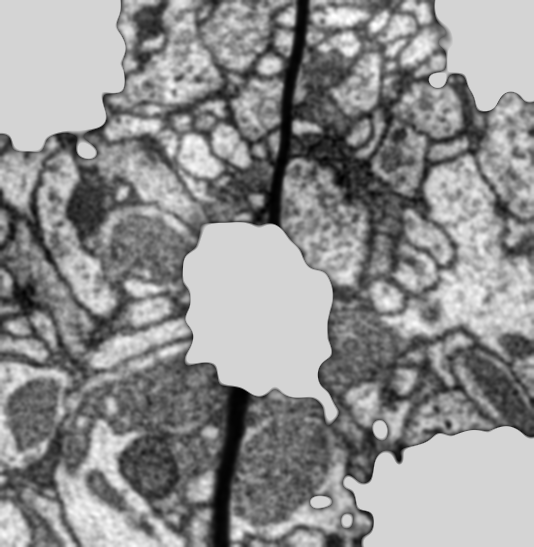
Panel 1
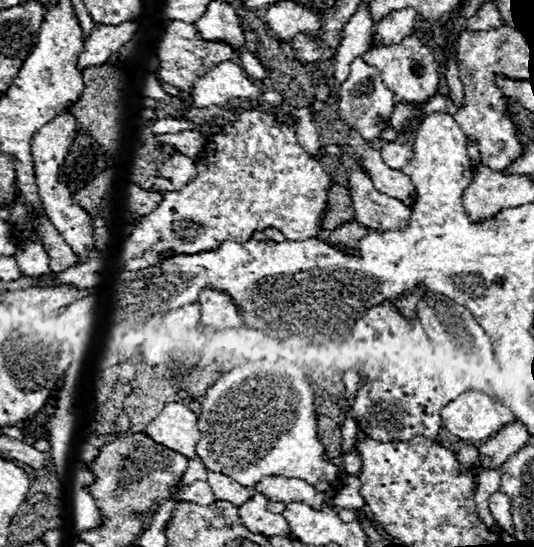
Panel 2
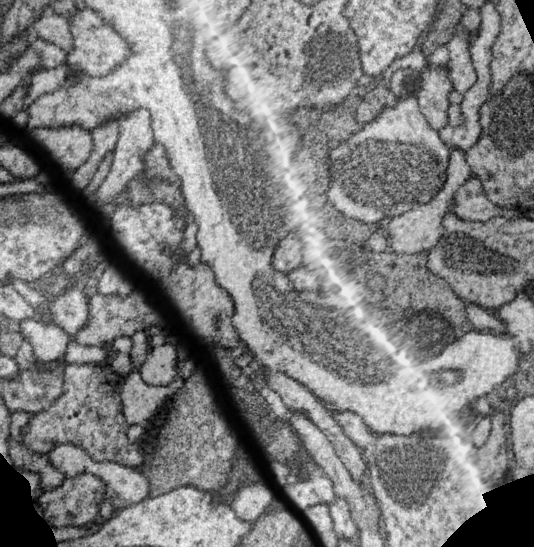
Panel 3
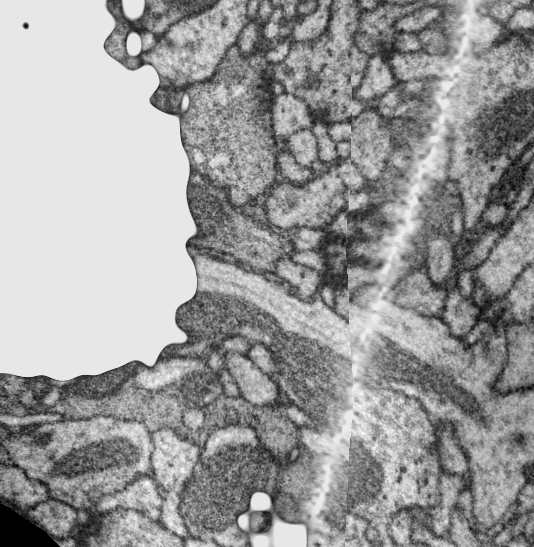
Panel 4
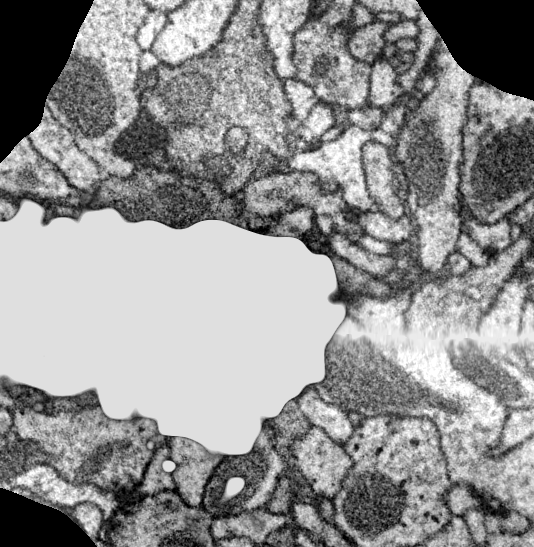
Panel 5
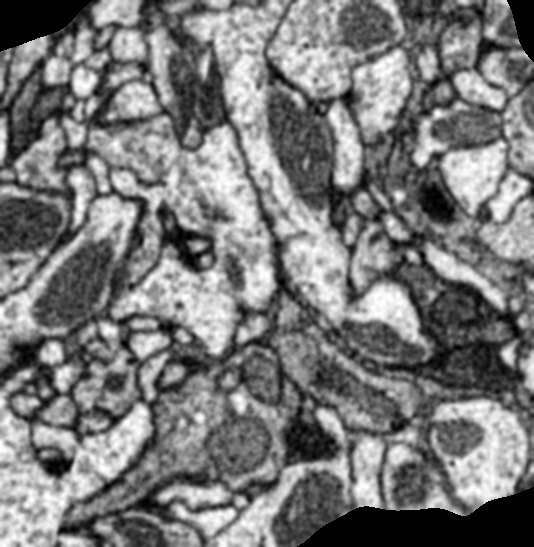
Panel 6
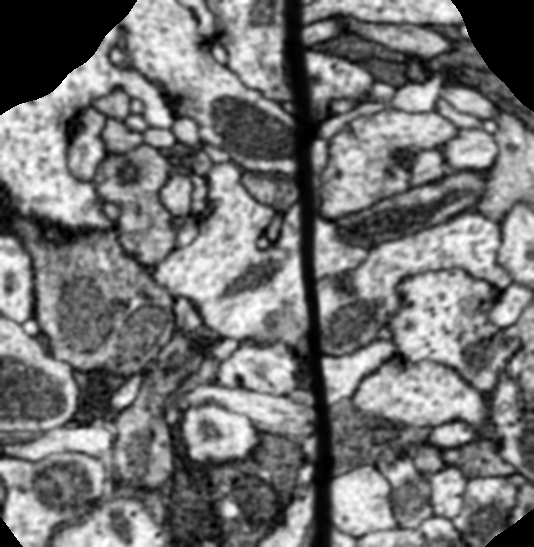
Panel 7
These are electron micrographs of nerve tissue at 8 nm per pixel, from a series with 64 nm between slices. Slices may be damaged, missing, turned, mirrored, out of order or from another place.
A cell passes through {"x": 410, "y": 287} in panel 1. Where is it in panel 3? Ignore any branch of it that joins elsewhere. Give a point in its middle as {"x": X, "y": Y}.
{"x": 136, "y": 136}

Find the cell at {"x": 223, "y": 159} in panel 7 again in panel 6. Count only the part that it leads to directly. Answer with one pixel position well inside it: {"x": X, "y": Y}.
{"x": 85, "y": 334}

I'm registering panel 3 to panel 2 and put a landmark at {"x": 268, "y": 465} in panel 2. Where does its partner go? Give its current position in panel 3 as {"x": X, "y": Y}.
{"x": 417, "y": 140}

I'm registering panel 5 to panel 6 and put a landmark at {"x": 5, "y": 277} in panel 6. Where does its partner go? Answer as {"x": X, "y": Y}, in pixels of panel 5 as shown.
{"x": 485, "y": 114}

